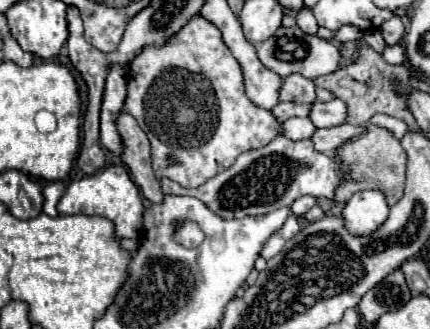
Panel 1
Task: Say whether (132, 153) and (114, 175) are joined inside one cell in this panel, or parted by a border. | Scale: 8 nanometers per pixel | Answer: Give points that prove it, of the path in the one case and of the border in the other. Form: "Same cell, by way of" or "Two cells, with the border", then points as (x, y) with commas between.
Two cells, with the border (124, 165), (128, 167), (128, 171), (130, 171), (132, 179), (135, 181), (135, 184), (140, 188), (140, 191), (142, 192), (142, 197), (144, 197)

